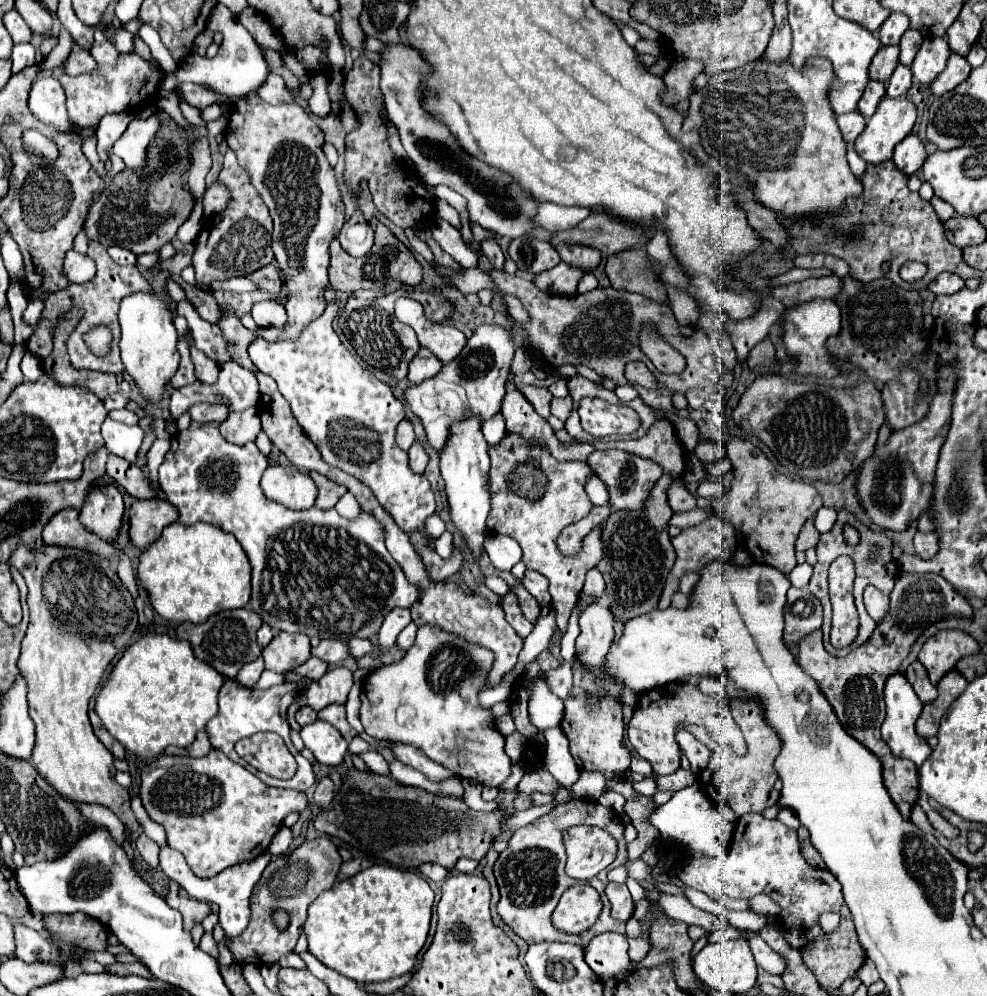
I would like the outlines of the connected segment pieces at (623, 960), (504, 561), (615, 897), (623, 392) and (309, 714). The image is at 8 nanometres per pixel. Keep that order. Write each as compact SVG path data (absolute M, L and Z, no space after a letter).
M605 932L589 942L589 946L585 948L585 962L601 980L617 978L631 966L627 950L629 942L623 934Z
M489 534L483 548L497 570L511 570L521 560L521 548L511 536Z
M611 882L609 884L609 900L611 900L611 916L615 920L627 922L633 916L635 904L633 904L633 898L631 898L631 894L629 894L625 884Z
M625 384L625 386L615 386L615 396L619 398L619 400L623 400L623 402L627 402L627 400L635 400L637 398L637 390L631 386L631 384Z
M303 706L303 708L299 708L295 718L297 718L299 726L305 726L305 724L311 724L311 722L317 720L317 712L313 708L309 708L309 706Z

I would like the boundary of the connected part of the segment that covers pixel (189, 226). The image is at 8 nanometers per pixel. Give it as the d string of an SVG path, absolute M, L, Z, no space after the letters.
M197 202L197 206L195 206L195 210L191 212L191 218L179 228L179 232L177 232L177 238L183 242L183 244L189 244L189 242L193 242L195 238L197 238L197 234L199 234L199 230L201 230L201 224L199 224L199 218L203 216L203 208L201 208L201 202Z

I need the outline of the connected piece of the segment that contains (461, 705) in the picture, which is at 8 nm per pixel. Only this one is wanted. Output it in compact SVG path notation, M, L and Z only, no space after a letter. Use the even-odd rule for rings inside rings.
M435 624L419 628L407 656L397 644L389 650L381 650L375 642L373 650L357 660L359 668L369 672L379 668L375 674L369 674L363 684L361 724L373 738L401 740L417 746L437 764L451 768L459 778L471 778L483 786L499 786L511 774L511 758L503 750L505 738L493 726L493 712L483 708L477 696L487 688L491 652L467 644L467 640L463 640L463 644L459 636L451 636L449 632L435 628ZM429 678L435 686L437 682L443 682L453 684L453 688L433 688L433 692L429 692Z

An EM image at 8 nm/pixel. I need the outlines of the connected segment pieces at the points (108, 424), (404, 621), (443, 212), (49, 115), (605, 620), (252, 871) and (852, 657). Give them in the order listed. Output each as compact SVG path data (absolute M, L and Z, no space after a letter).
M107 418L101 426L101 434L103 434L105 446L111 454L125 458L127 462L137 460L137 452L141 448L143 436L145 436L139 426L127 426L127 424Z
M395 608L391 610L385 620L383 620L383 626L377 634L377 640L379 640L379 646L381 648L389 648L395 644L399 632L411 622L411 612L407 608Z
M437 200L437 214L447 220L451 226L455 226L457 230L461 230L461 220L457 218L457 210L453 206L449 206L445 200Z
M53 76L37 78L33 82L33 88L29 92L29 110L39 122L53 126L57 132L63 134L75 132L75 126L67 116L63 88L59 80Z
M589 604L579 616L581 634L577 638L577 660L587 666L603 666L613 632L613 616L605 604Z
M161 848L161 868L163 872L175 880L191 898L195 900L204 900L211 904L217 904L219 906L219 924L223 926L223 930L227 932L227 938L235 938L239 936L245 926L249 924L249 896L253 892L253 886L257 884L257 880L261 878L261 872L265 870L265 866L269 864L271 860L271 852L267 850L263 856L257 856L255 860L247 860L243 864L237 864L233 868L225 868L223 872L219 872L217 876L211 876L211 878L197 878L193 876L193 872L189 870L185 858L173 850L173 848Z
M899 574L895 588L891 592L889 616L881 624L877 624L877 628L873 630L873 634L865 644L849 652L845 658L831 658L831 654L823 648L821 628L811 632L811 636L803 636L803 640L799 640L799 654L797 654L799 666L819 684L821 692L833 706L845 732L851 734L857 742L861 742L881 760L885 788L904 819L910 818L911 806L917 802L919 778L915 764L903 758L895 758L895 772L893 772L893 754L879 732L885 720L883 684L901 666L903 658L909 654L917 636L929 624L943 620L947 614L971 616L969 602L959 592L955 592L955 588L947 580L943 580L939 574Z

